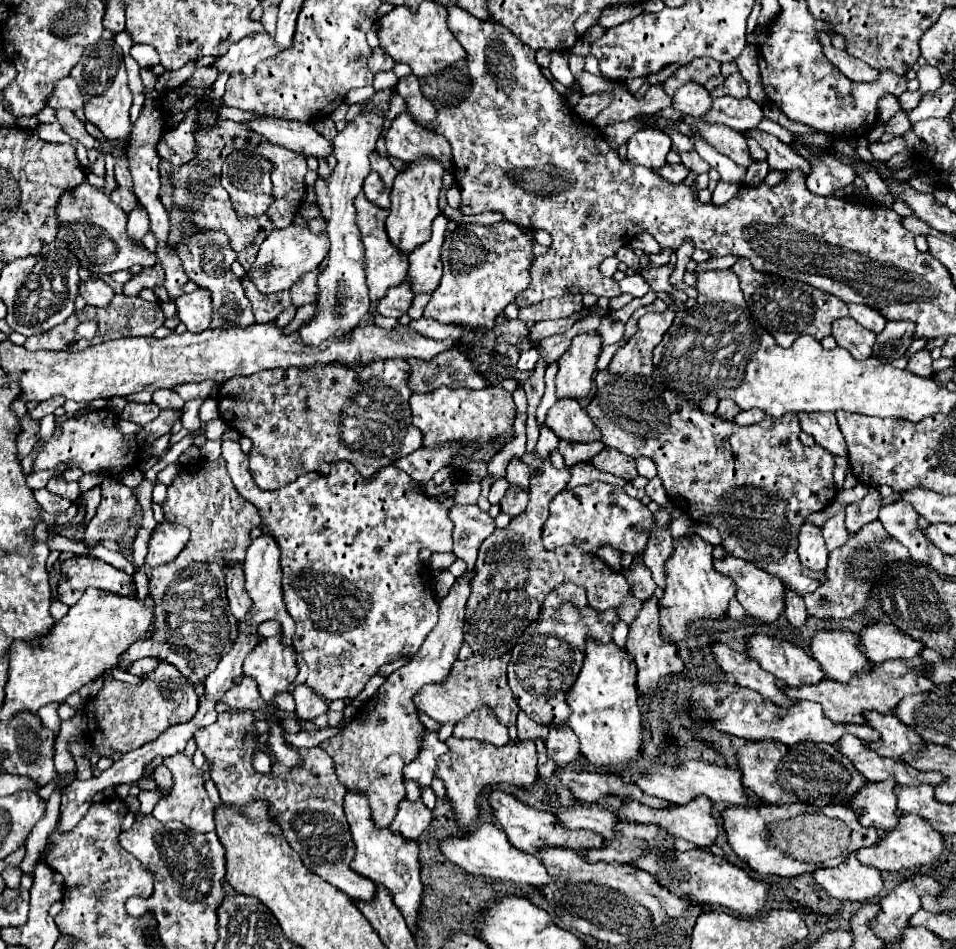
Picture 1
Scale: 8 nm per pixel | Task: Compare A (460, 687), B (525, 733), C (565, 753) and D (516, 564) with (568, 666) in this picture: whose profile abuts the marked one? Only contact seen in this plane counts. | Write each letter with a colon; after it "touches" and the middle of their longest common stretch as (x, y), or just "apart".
A: touches (507, 682)
B: touches (533, 719)
C: touches (556, 722)
D: touches (605, 610)

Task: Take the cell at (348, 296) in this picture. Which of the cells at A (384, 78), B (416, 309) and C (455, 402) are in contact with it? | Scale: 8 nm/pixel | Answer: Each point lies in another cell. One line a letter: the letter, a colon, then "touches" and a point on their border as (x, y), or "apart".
A: touches (385, 88)
B: apart
C: apart

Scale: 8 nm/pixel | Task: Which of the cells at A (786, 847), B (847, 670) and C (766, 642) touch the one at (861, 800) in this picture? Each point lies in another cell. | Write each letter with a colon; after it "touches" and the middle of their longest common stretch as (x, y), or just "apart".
A: touches (861, 823)
B: apart
C: apart

